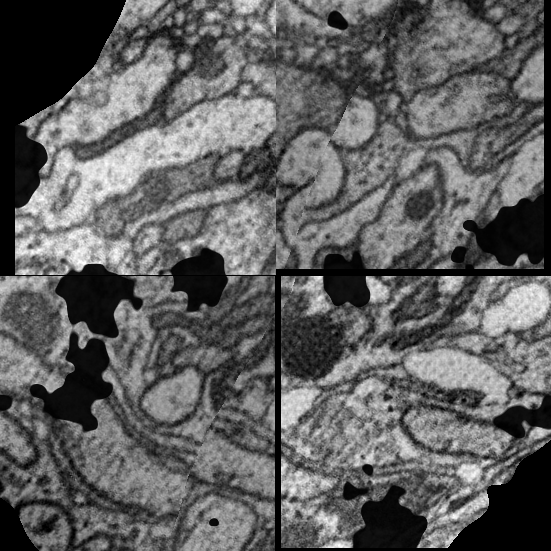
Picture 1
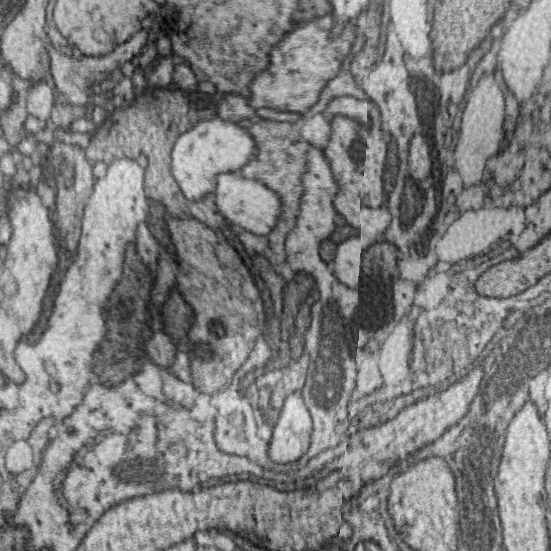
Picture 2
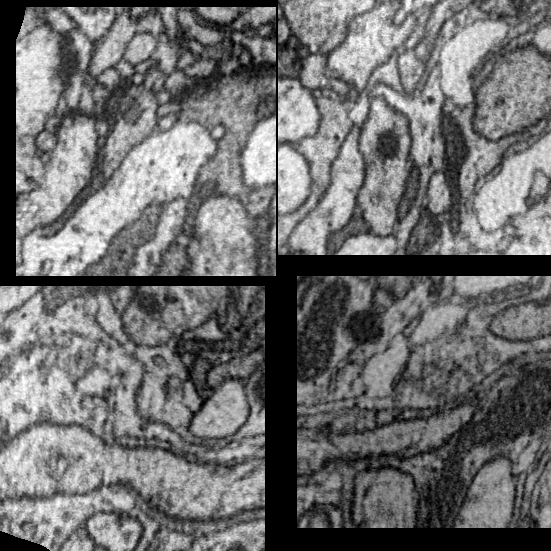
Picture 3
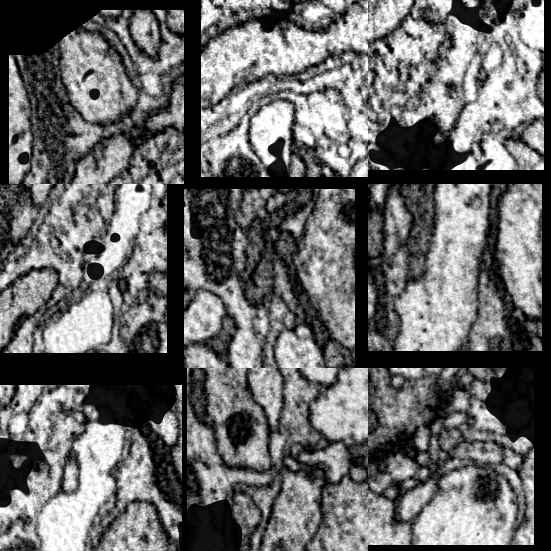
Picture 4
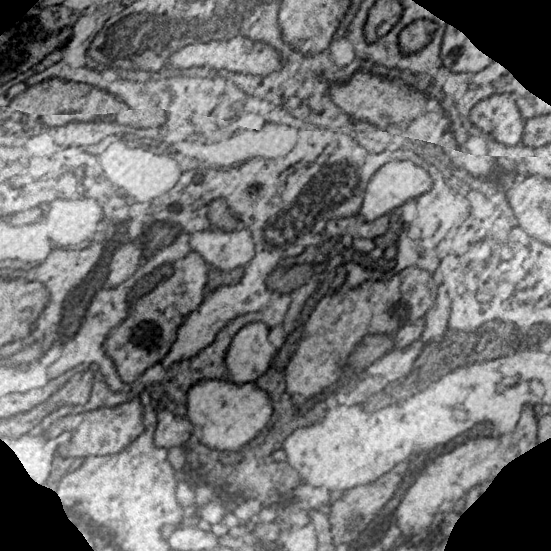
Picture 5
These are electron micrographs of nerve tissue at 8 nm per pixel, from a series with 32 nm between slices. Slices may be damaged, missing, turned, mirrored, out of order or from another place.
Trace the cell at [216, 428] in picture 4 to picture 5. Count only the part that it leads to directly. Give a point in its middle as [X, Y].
[141, 338]

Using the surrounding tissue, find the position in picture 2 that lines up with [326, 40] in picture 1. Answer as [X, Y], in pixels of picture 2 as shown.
[129, 66]

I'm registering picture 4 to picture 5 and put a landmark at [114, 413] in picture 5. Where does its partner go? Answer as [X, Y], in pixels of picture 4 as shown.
[287, 500]

